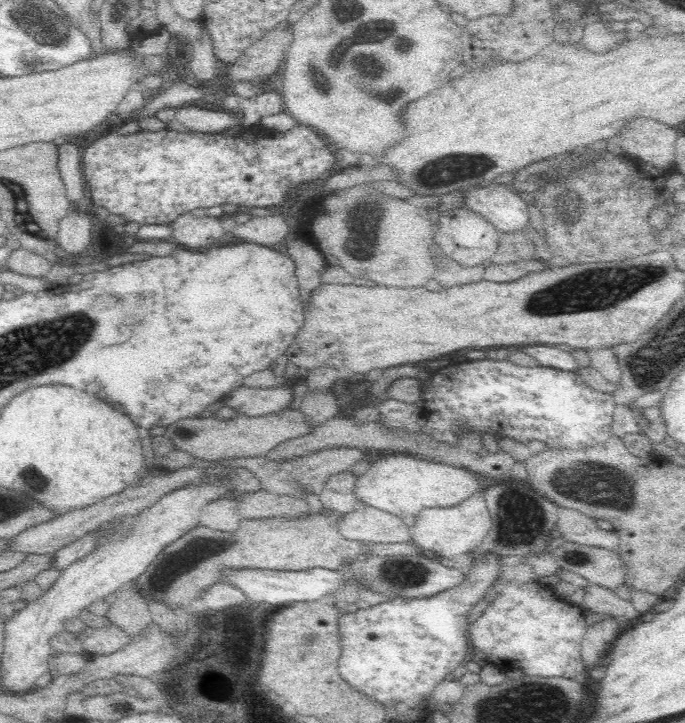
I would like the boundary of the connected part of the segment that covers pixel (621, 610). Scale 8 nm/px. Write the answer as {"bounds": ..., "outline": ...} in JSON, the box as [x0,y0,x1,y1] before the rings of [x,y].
{"bounds":[582,583,639,625],"outline":[[[588,583],[583,590],[582,606],[588,614],[602,613],[605,616],[621,619],[625,625],[638,618],[639,612],[635,610],[631,601],[624,600],[609,588]]]}

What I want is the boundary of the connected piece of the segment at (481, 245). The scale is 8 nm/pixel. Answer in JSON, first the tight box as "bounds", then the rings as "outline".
{"bounds":[433,207,499,266],"outline":[[[453,207],[447,209],[438,222],[438,228],[434,232],[433,241],[438,244],[434,248],[442,248],[442,252],[446,256],[450,256],[452,260],[456,260],[462,266],[476,266],[483,264],[484,261],[491,260],[498,249],[499,233],[496,228],[484,220],[480,214],[472,212],[472,210],[462,207]]]}

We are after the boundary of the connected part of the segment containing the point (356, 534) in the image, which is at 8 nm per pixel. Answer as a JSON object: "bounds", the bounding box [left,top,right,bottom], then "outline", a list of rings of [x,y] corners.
{"bounds":[338,505,410,544],"outline":[[[364,505],[360,510],[346,514],[338,522],[338,532],[348,540],[358,542],[378,542],[394,544],[408,542],[410,540],[410,526],[403,520],[388,512],[382,512],[378,508]]]}

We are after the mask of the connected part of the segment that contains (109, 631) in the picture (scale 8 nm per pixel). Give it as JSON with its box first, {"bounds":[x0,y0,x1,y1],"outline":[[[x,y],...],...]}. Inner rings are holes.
{"bounds":[76,622,132,656],"outline":[[[112,622],[102,628],[86,626],[85,630],[76,633],[76,637],[82,641],[86,656],[107,655],[116,652],[127,645],[132,638]]]}

